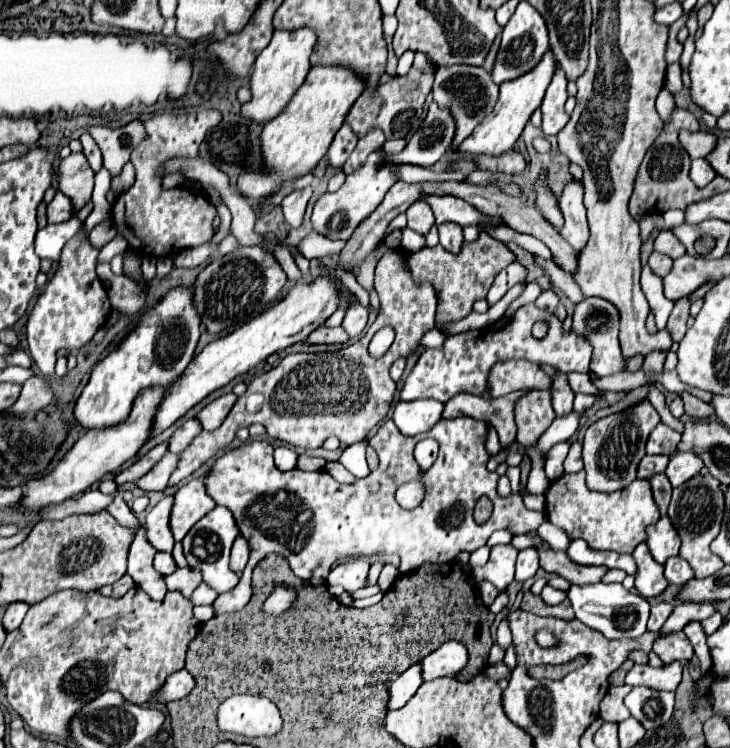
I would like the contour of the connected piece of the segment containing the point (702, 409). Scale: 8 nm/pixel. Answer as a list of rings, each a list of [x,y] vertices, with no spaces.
[[[678,392],[678,396],[682,398],[684,402],[684,410],[686,414],[694,416],[694,418],[708,418],[708,416],[714,416],[714,408],[702,400],[698,400],[696,396],[688,394],[688,392]]]

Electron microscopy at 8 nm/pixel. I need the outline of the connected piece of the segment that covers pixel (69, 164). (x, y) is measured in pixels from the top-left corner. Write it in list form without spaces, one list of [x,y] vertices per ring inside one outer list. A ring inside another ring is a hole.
[[[78,152],[60,160],[56,176],[58,190],[70,198],[76,216],[76,212],[90,200],[94,188],[94,172],[90,170],[90,166],[86,166],[86,156]]]

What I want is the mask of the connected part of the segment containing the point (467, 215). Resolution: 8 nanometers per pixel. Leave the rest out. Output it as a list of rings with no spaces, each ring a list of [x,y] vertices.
[[[426,198],[426,202],[430,204],[434,216],[436,216],[436,226],[444,224],[444,222],[454,222],[458,226],[478,226],[478,228],[486,228],[486,218],[480,210],[476,210],[474,206],[470,206],[464,200],[458,198]]]

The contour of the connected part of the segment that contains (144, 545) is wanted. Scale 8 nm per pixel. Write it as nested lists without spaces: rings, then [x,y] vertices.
[[[144,526],[138,530],[128,556],[128,574],[136,582],[138,588],[142,588],[152,600],[162,600],[166,594],[166,584],[162,574],[158,574],[152,566],[156,550],[146,542],[144,538]]]

